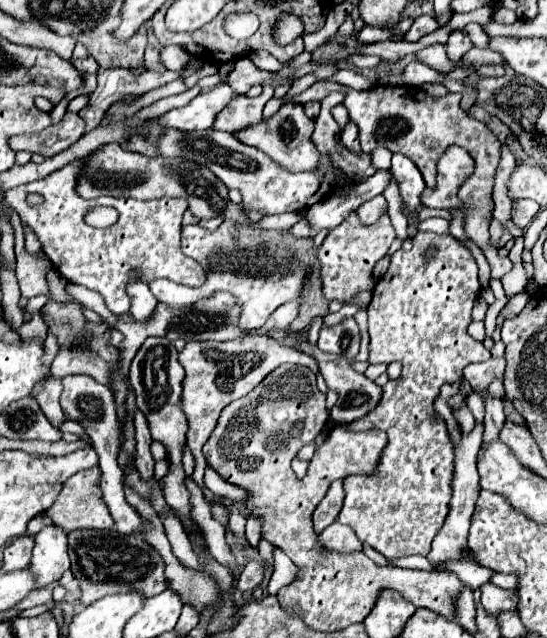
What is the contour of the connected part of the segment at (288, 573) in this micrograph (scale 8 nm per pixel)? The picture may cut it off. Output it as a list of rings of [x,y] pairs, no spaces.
[[[274,548],[272,562],[274,564],[272,564],[272,576],[268,582],[268,594],[276,596],[280,588],[288,586],[294,580],[294,576],[298,576],[298,568],[290,566],[290,560],[286,558],[286,554],[280,548]]]

